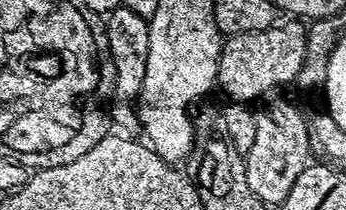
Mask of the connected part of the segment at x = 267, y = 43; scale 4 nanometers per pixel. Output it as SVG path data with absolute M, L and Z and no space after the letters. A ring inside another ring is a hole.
M281 22L261 31L229 35L223 40L216 81L229 100L248 105L253 102L251 99L263 100L268 92L287 88L287 83L295 84L306 57L306 27L303 22L292 22L296 23Z

